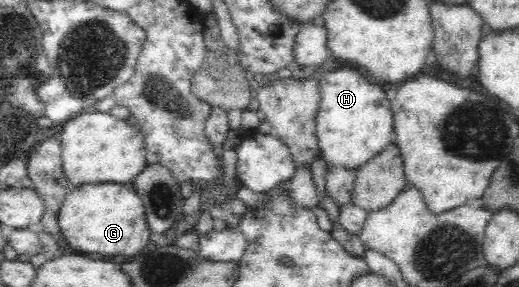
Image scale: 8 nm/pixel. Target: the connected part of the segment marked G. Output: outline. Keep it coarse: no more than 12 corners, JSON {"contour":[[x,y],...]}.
{"contour":[[125,184],[70,188],[57,219],[83,255],[135,259],[151,247]]}

